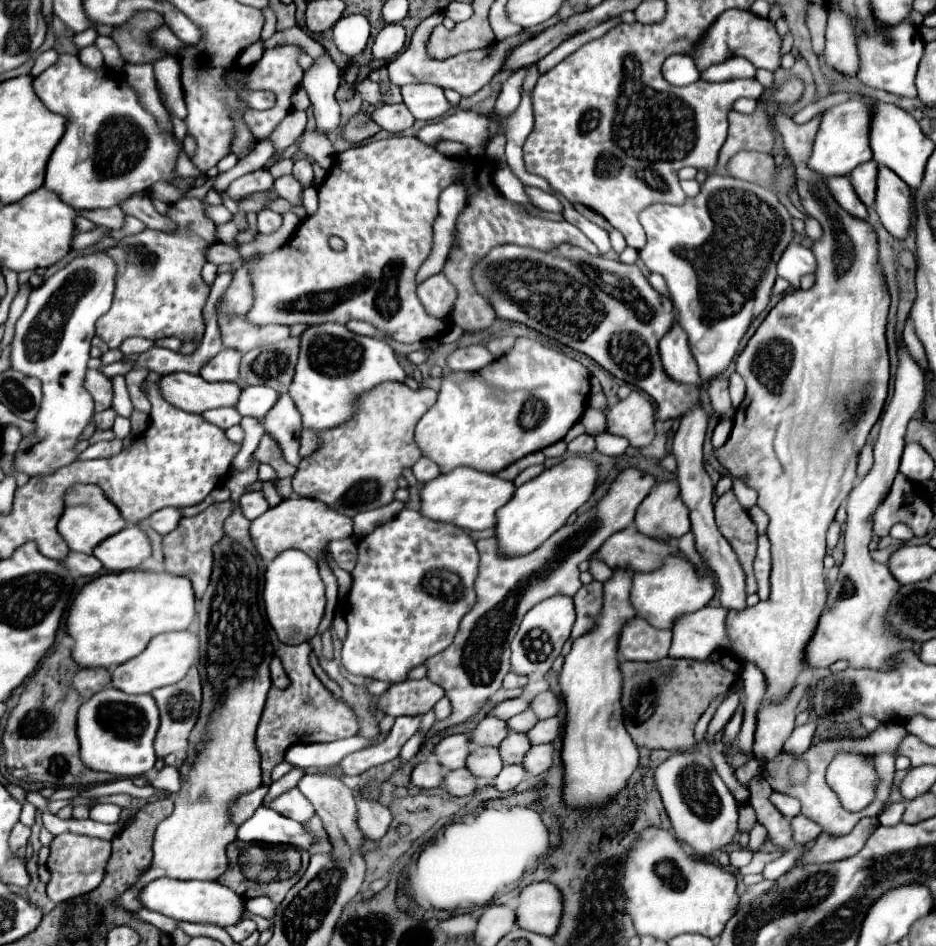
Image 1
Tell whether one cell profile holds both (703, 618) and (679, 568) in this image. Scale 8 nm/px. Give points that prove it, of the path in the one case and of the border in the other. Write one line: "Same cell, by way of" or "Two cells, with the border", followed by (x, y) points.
Two cells, with the border (671, 630), (674, 621), (677, 618), (679, 618), (680, 615), (692, 611), (697, 611), (698, 609), (701, 609), (702, 607), (708, 605)

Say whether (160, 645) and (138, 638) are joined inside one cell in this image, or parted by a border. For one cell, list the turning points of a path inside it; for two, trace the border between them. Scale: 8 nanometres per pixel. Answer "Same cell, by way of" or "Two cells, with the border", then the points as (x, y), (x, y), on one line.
Two cells, with the border (111, 670), (140, 655), (156, 635), (167, 633), (168, 631), (192, 629)

